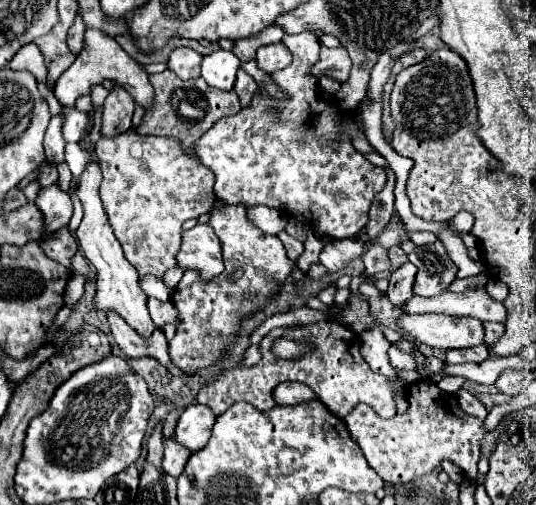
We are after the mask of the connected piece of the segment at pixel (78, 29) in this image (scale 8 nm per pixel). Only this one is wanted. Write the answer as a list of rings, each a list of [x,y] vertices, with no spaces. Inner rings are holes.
[[[75,19],[75,23],[71,25],[71,29],[69,29],[69,35],[67,35],[67,39],[69,39],[69,49],[71,49],[71,53],[75,53],[75,55],[79,55],[81,53],[81,49],[83,49],[83,33],[85,33],[85,23],[83,23],[83,19]]]

